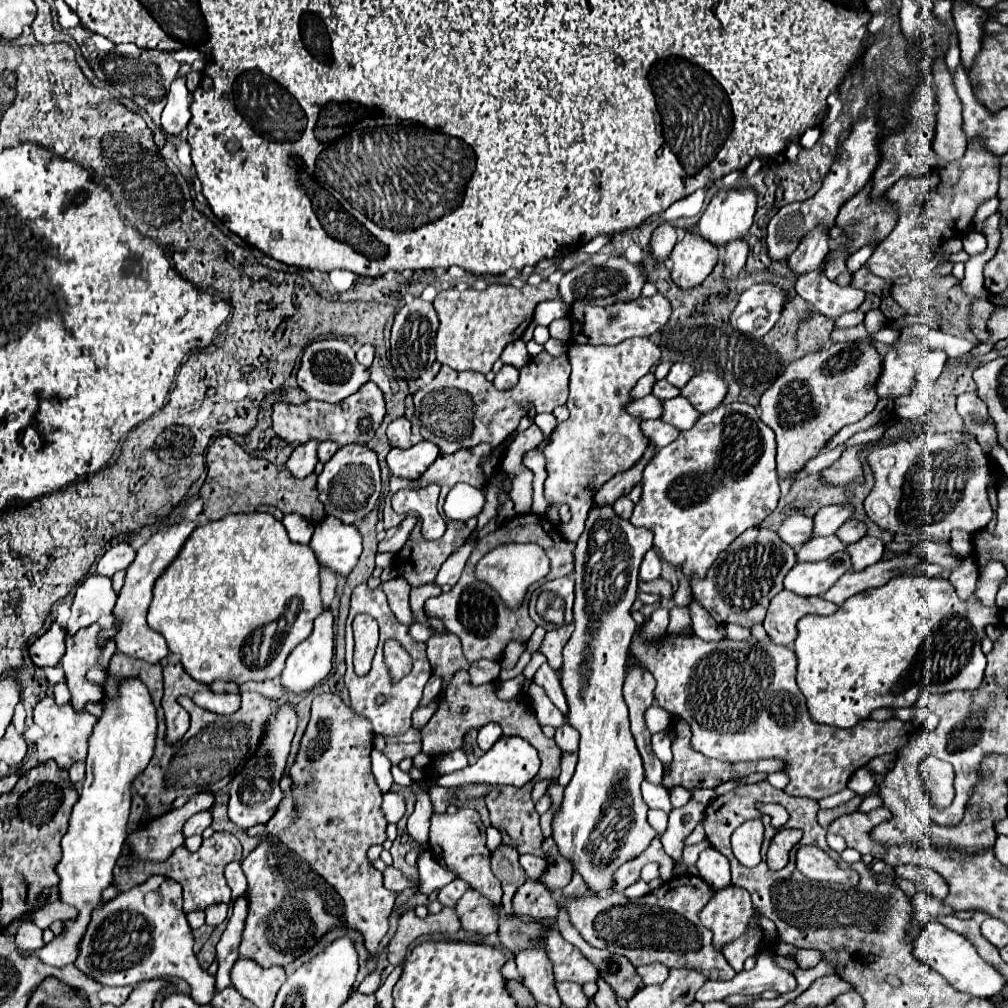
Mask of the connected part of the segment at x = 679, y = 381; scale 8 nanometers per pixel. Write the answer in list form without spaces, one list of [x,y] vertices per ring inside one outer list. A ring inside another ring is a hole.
[[[676,362],[670,370],[670,374],[666,376],[666,380],[676,386],[676,388],[684,388],[684,384],[688,384],[688,380],[694,376],[694,368],[690,364],[682,364],[682,362]]]

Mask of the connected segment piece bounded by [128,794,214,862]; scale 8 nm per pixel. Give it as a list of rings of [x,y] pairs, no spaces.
[[[200,794],[192,798],[186,806],[174,808],[160,816],[154,822],[148,822],[140,830],[136,830],[130,838],[128,844],[136,856],[136,860],[150,860],[150,862],[160,862],[166,860],[176,846],[184,844],[186,836],[182,832],[184,822],[202,810],[208,810],[214,802],[214,794]]]

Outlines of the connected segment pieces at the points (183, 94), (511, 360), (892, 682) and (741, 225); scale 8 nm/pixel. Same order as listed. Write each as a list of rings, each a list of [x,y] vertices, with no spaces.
[[[178,76],[168,92],[168,104],[162,112],[162,130],[166,134],[180,134],[190,120],[190,92],[186,88],[186,76]]]
[[[516,340],[512,344],[508,344],[508,348],[504,348],[500,360],[504,364],[512,364],[516,368],[522,368],[528,360],[528,350],[526,350],[526,344],[522,340]]]
[[[900,576],[890,580],[886,586],[882,588],[872,588],[868,592],[860,592],[852,598],[848,598],[838,612],[834,612],[832,616],[804,616],[798,622],[798,638],[794,642],[794,652],[798,658],[798,686],[800,692],[806,696],[806,706],[810,712],[810,718],[816,724],[828,724],[828,726],[836,726],[836,728],[852,728],[856,722],[868,718],[872,714],[872,710],[876,708],[884,708],[884,706],[892,706],[892,708],[906,708],[906,706],[914,706],[922,694],[922,690],[926,690],[932,684],[938,684],[938,692],[950,692],[950,690],[960,690],[960,688],[978,688],[982,678],[984,678],[984,668],[986,668],[986,656],[980,650],[980,642],[984,636],[984,626],[986,624],[996,624],[998,622],[998,608],[984,608],[980,604],[978,598],[970,598],[966,602],[962,602],[954,590],[954,586],[948,580],[942,578],[930,578],[930,576]]]
[[[752,186],[716,192],[698,222],[700,234],[716,246],[744,238],[756,214],[756,200]]]

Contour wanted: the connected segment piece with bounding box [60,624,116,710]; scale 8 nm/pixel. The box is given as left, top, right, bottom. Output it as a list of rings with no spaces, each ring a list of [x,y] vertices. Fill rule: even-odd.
[[[92,624],[66,638],[66,654],[60,660],[60,664],[66,672],[66,682],[72,694],[72,706],[76,710],[84,710],[88,702],[98,702],[102,698],[102,690],[86,680],[86,672],[98,662],[108,664],[112,654],[116,652],[112,642],[104,648],[98,648],[98,632],[100,626]]]

